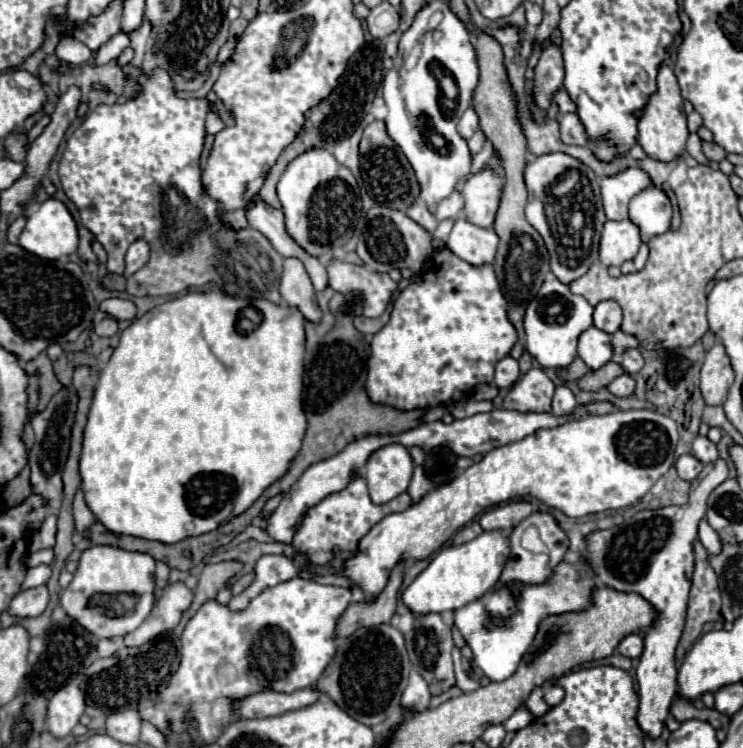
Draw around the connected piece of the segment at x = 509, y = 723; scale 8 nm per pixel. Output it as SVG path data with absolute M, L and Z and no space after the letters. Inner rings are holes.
M519 708L509 720L503 722L503 726L505 726L507 732L517 732L517 730L521 730L521 728L525 728L529 724L529 718L531 718L529 710L527 708Z

